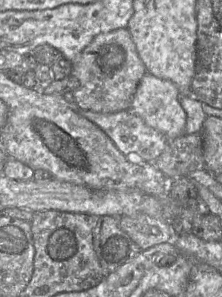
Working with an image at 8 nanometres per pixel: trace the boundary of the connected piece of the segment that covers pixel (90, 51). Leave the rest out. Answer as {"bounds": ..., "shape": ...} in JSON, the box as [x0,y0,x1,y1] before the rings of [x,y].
{"bounds":[72,28,147,113],"shape":[[[127,28],[97,35],[73,62],[72,73],[80,82],[73,92],[78,108],[98,113],[116,113],[128,110],[136,89],[147,73],[136,45]]]}

